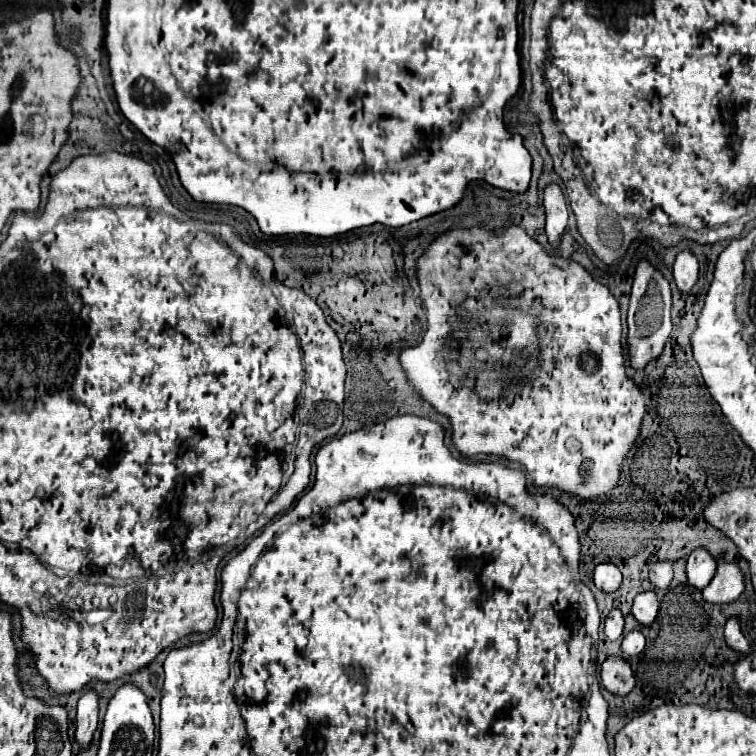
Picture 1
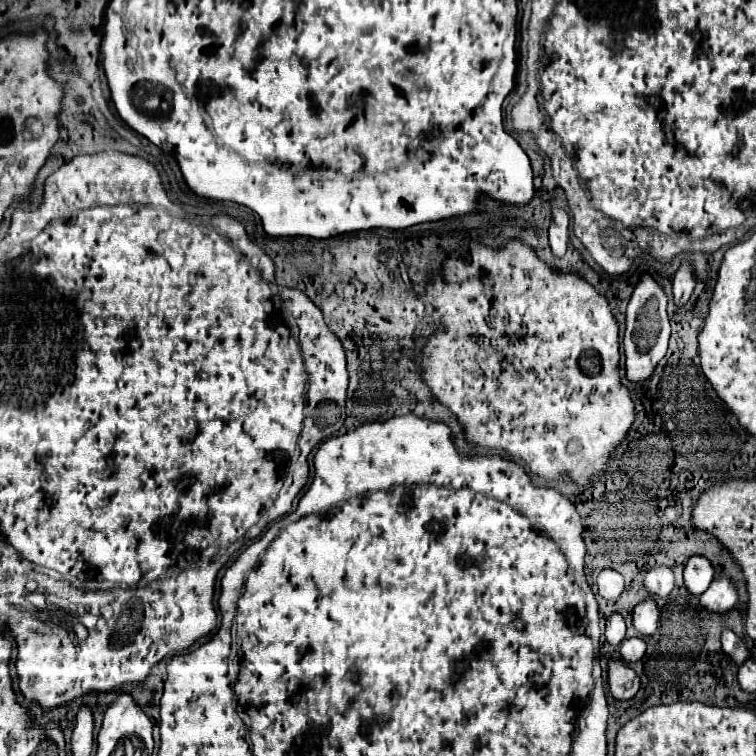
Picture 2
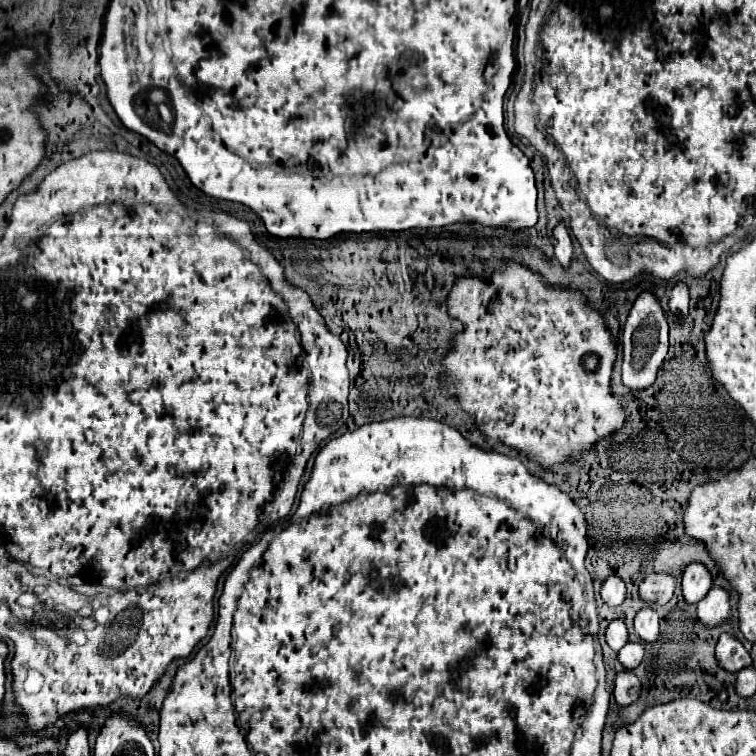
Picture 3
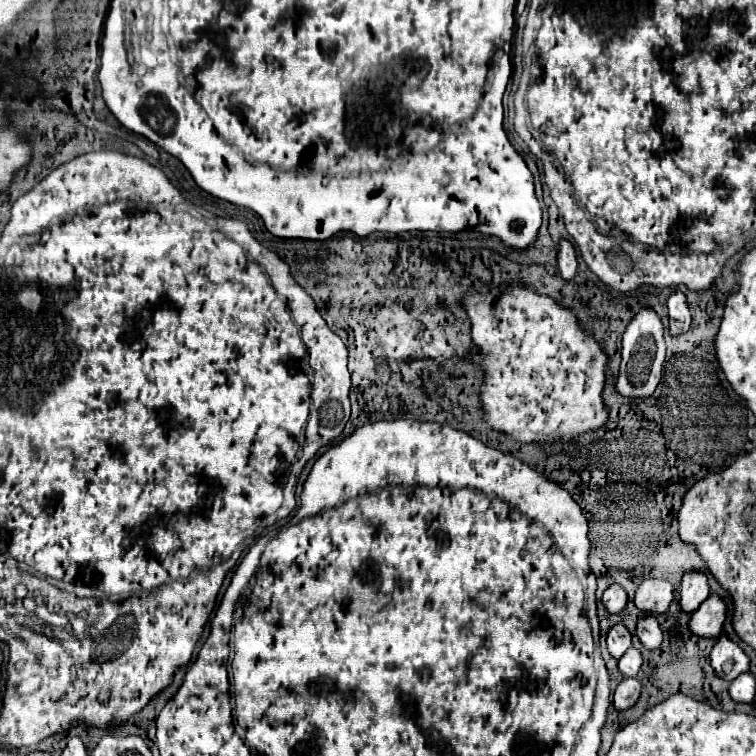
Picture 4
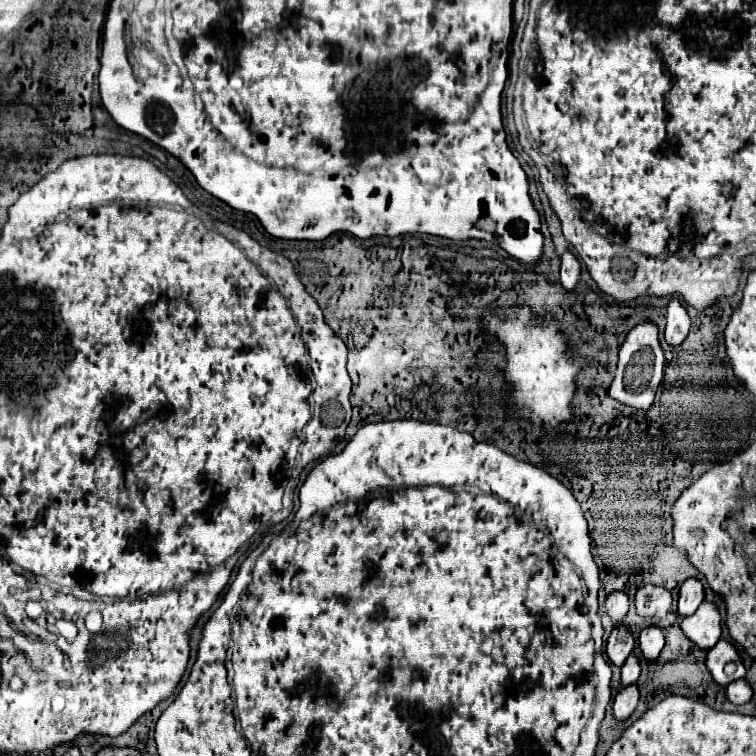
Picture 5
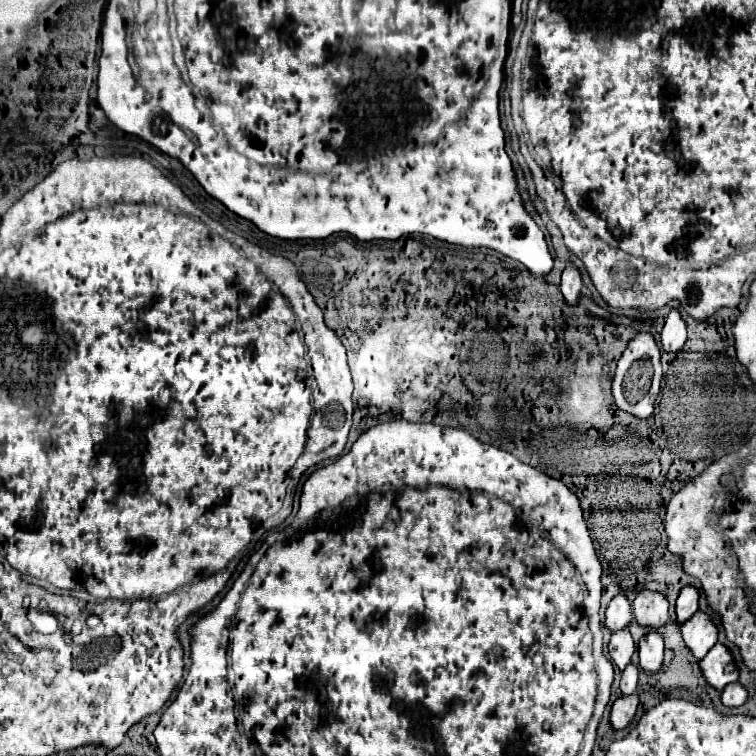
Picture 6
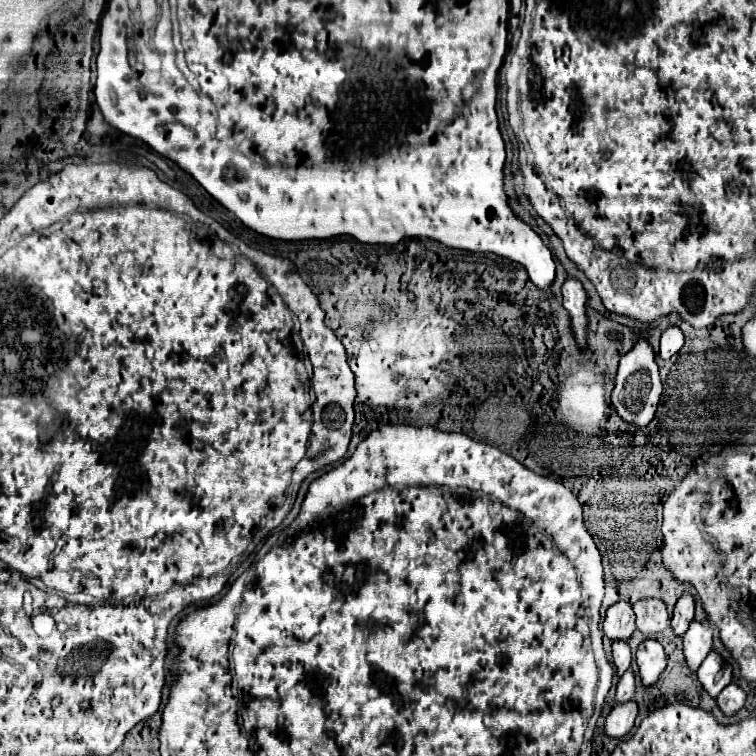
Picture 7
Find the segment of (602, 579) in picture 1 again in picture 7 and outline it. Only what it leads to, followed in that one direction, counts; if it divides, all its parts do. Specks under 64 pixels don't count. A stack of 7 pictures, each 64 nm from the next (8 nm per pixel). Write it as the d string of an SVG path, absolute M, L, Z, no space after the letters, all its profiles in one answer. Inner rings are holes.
M618 602L608 608L604 618L604 634L610 642L628 642L636 630L634 610L628 602Z

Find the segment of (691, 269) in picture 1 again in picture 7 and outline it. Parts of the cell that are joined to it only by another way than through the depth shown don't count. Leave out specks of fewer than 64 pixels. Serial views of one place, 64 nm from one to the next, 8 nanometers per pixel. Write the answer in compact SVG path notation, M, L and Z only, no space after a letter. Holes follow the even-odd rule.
M676 326L664 330L662 338L660 338L660 358L668 360L682 348L682 344L684 344L684 336Z

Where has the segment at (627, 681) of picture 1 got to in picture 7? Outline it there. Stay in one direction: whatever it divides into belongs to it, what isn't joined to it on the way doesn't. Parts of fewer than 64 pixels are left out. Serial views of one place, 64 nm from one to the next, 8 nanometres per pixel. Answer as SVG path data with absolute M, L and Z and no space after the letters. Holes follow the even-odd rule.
M630 700L628 704L616 704L606 718L604 734L608 738L614 738L614 740L624 738L632 730L636 714L638 714L638 706L634 700Z

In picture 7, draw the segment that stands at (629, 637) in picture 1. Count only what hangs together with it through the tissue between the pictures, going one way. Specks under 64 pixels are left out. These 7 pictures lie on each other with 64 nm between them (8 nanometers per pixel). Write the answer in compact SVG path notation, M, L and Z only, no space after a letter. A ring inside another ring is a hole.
M628 670L616 686L616 702L628 702L634 698L634 674L632 670Z

